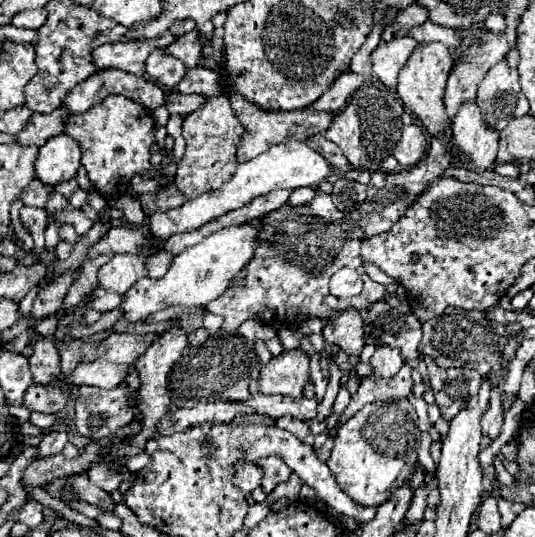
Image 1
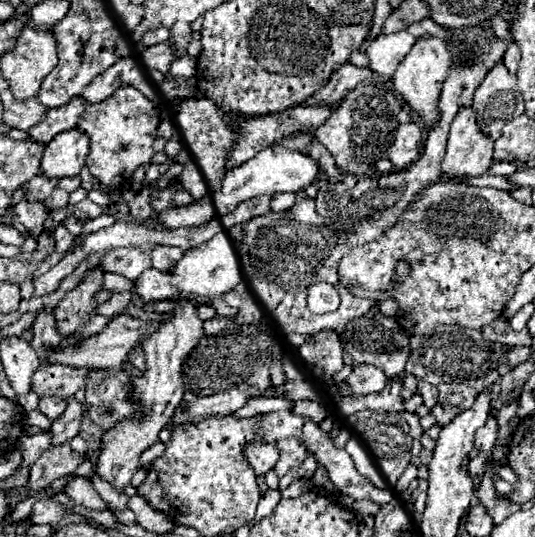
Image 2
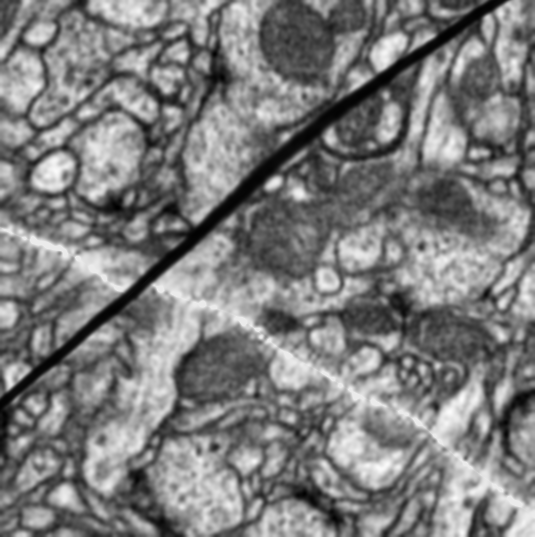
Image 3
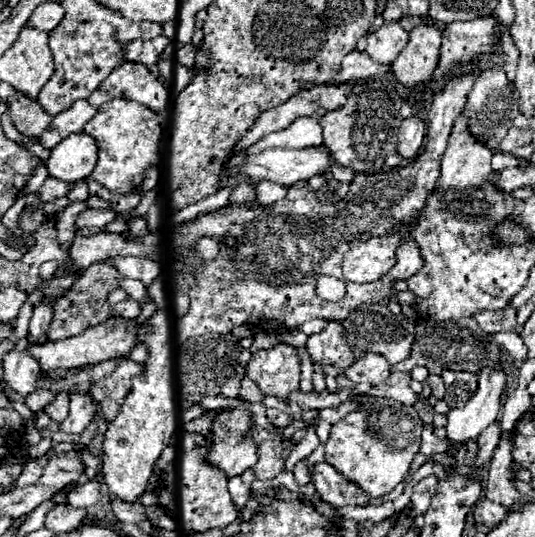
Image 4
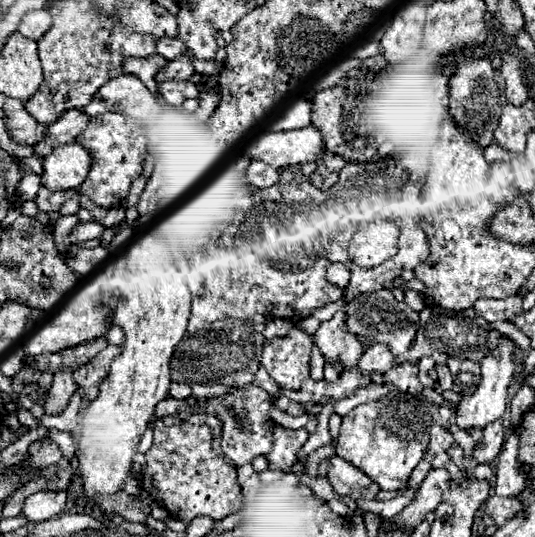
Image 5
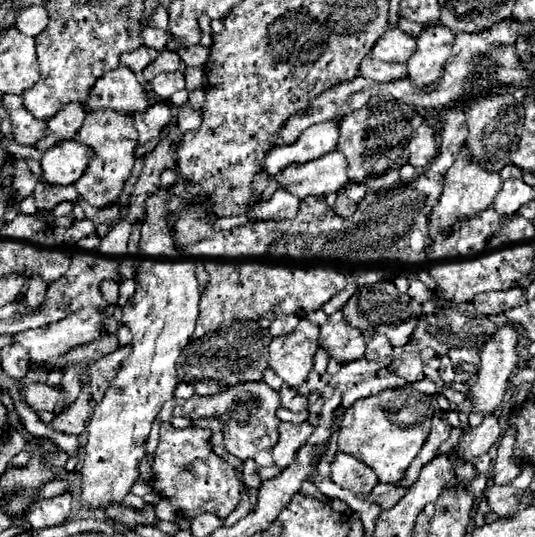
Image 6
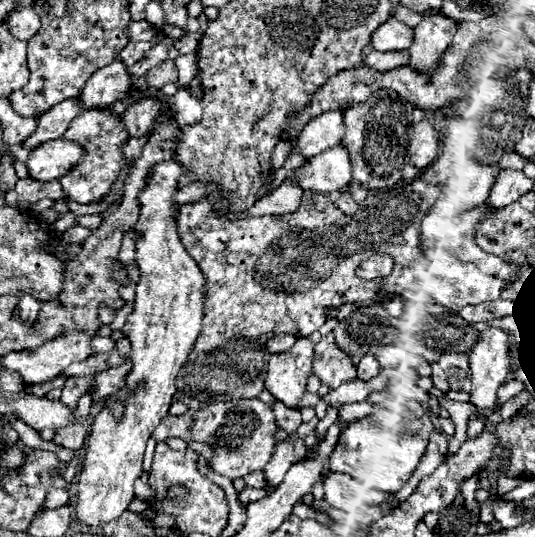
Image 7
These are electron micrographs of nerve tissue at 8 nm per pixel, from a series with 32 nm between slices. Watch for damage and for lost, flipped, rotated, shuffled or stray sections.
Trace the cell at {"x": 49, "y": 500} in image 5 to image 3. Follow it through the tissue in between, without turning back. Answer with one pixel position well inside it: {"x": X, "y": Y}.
{"x": 39, "y": 518}

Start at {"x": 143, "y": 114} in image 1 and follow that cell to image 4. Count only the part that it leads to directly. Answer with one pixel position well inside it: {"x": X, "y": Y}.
{"x": 127, "y": 131}

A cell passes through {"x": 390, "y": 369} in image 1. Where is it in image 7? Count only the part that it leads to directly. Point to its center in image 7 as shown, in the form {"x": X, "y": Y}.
{"x": 370, "y": 367}

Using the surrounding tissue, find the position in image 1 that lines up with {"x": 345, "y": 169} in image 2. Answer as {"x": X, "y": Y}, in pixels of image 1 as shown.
{"x": 358, "y": 167}

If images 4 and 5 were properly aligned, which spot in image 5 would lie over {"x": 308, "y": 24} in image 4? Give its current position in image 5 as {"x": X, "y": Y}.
{"x": 328, "y": 43}

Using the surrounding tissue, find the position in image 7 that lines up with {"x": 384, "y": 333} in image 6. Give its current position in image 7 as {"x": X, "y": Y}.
{"x": 374, "y": 354}

